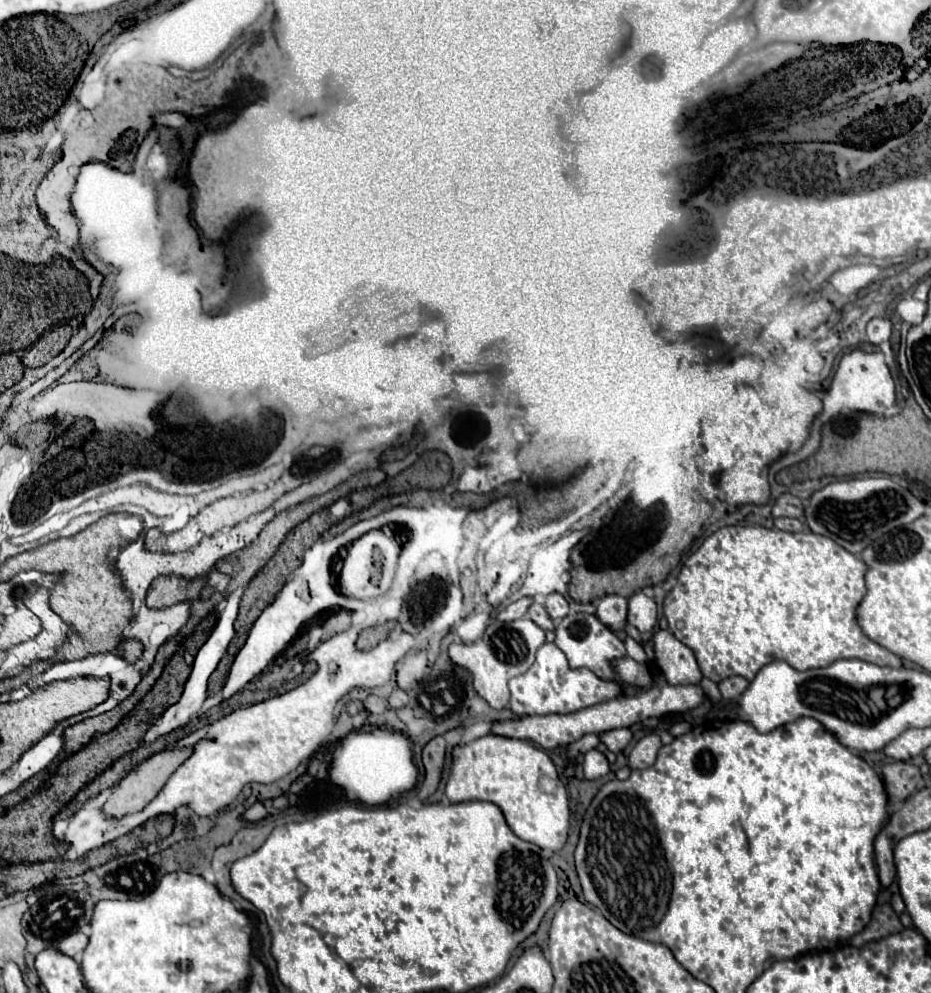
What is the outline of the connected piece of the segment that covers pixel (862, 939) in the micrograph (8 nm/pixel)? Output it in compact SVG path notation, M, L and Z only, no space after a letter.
M883 903L883 905L877 905L873 909L873 917L871 917L869 925L851 939L851 945L853 947L863 947L863 945L867 945L875 939L897 935L901 931L903 931L903 925L901 925L899 917L893 913L891 905Z

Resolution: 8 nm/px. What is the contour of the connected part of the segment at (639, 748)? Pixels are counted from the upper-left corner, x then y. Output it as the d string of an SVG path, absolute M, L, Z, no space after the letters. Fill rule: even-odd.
M650 732L647 737L643 737L631 751L629 755L629 767L635 769L647 769L655 763L657 751L661 747L661 737L655 732Z

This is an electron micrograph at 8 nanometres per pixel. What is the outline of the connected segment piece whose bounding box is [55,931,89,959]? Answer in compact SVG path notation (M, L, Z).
M71 933L71 935L67 935L63 941L59 941L55 947L59 949L59 951L63 951L65 955L69 955L69 957L81 957L83 955L83 951L85 951L85 947L87 947L87 941L89 941L89 937L85 935L85 933Z

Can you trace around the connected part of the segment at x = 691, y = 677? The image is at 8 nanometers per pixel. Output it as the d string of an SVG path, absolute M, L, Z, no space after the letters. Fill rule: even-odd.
M659 629L653 641L657 667L669 685L697 685L701 681L701 671L693 651L677 641L671 631Z

